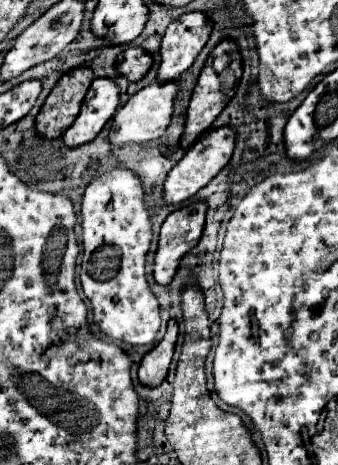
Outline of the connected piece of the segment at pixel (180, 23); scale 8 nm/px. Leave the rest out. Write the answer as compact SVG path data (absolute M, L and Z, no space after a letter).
M188 12L174 20L160 44L160 68L156 80L178 80L204 48L212 26L202 12Z

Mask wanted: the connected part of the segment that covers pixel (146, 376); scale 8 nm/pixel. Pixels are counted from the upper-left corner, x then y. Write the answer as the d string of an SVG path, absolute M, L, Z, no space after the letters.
M170 320L164 338L140 362L140 368L138 368L140 384L144 384L148 388L156 388L164 382L172 354L174 354L176 336L178 336L178 324L176 324L176 320Z

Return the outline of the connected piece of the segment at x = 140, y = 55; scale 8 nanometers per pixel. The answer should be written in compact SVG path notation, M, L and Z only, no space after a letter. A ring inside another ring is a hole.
M128 48L122 54L118 54L114 68L130 82L138 82L146 76L146 72L152 66L152 58L142 48Z

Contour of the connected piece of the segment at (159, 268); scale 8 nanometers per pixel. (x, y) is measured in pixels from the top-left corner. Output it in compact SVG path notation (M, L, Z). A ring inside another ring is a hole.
M194 202L180 210L174 210L160 228L158 250L154 258L154 280L160 286L168 286L176 274L180 258L198 244L204 228L206 204Z

